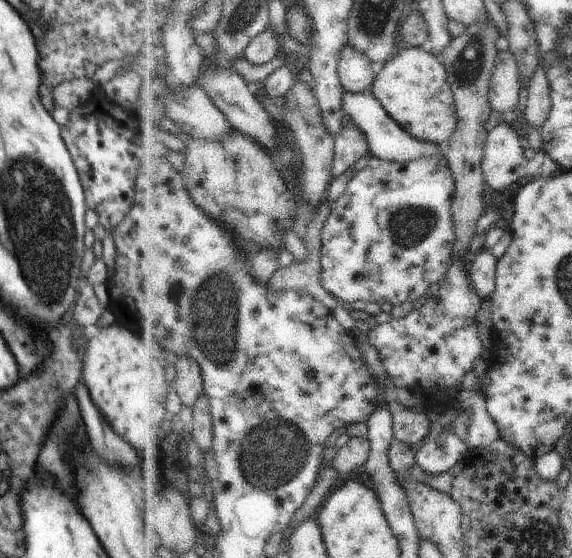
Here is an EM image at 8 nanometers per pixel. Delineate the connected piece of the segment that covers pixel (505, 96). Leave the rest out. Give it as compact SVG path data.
M509 50L501 52L498 66L493 77L493 86L489 98L493 111L510 113L520 104L522 78L516 56Z

